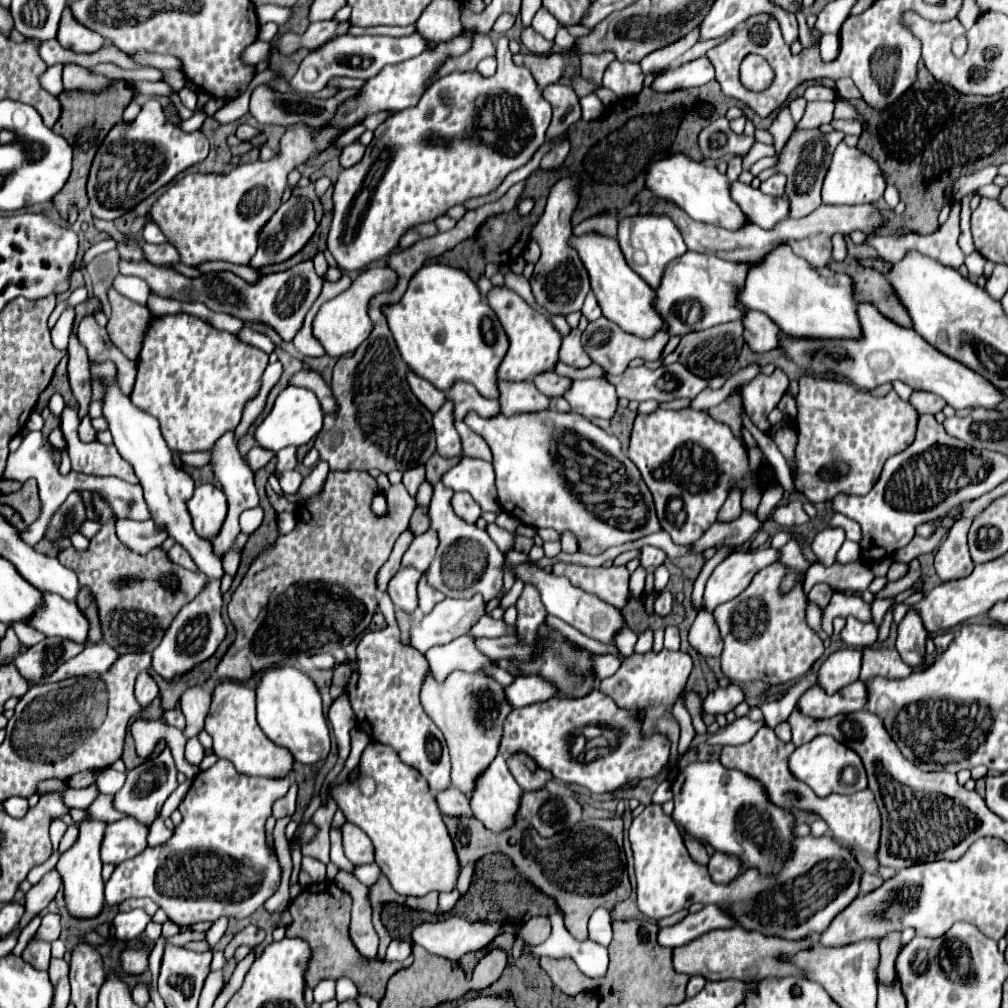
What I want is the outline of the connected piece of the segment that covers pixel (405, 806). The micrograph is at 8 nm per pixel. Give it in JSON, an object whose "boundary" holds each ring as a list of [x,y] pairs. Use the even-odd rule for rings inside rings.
{"boundary":[[[371,742],[363,750],[359,766],[363,776],[375,780],[375,794],[363,796],[357,782],[343,782],[331,790],[331,796],[337,800],[345,818],[371,838],[375,862],[391,882],[393,890],[415,898],[429,892],[455,890],[461,866],[443,814],[429,790],[429,782],[413,766],[401,762],[391,746],[379,742]]]}

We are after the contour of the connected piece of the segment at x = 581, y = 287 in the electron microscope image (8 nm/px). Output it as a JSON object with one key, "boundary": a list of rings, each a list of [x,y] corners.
{"boundary":[[[577,178],[559,180],[551,188],[545,214],[541,216],[541,220],[537,222],[537,226],[533,228],[533,234],[531,234],[533,240],[537,240],[541,246],[541,258],[535,264],[535,270],[529,278],[531,292],[537,300],[537,304],[553,316],[557,316],[557,314],[567,316],[571,312],[581,310],[583,300],[591,290],[589,274],[587,274],[577,250],[569,244],[569,240],[573,236],[571,214],[575,210],[575,202],[577,202]]]}

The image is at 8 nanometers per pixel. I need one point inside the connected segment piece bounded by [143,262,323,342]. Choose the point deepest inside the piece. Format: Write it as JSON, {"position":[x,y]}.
{"position":[280,300]}

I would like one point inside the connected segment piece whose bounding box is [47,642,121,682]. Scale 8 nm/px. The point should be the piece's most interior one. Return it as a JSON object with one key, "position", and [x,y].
{"position":[96,658]}

